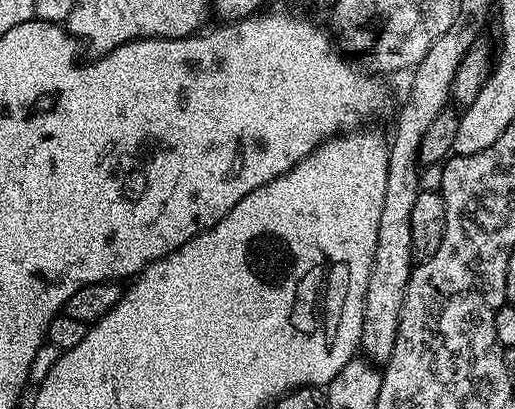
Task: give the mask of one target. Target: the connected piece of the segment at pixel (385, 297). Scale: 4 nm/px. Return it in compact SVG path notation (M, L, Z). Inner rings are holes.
M458 23L436 41L431 43L431 51L423 55L423 59L412 70L413 82L409 85L409 106L397 117L397 126L393 129L393 141L388 142L389 158L387 159L387 191L383 194L383 215L379 215L379 239L373 252L373 266L367 283L365 296L365 314L363 315L363 335L361 336L360 352L374 366L384 366L391 359L391 351L395 351L395 339L401 322L403 295L407 291L409 276L415 268L415 258L411 247L411 210L415 208L415 199L423 192L421 188L421 169L419 168L419 143L423 143L423 134L431 127L435 115L439 115L450 104L450 93L456 69L474 44L473 29L464 23Z

